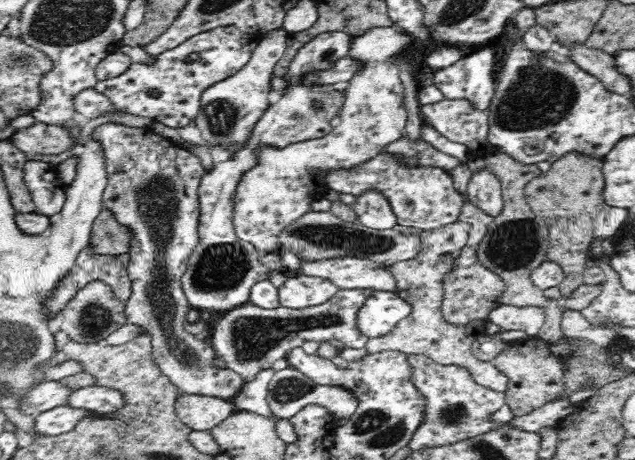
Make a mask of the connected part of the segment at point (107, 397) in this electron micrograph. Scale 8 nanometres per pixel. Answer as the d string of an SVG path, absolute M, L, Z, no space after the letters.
M92 385L84 388L78 388L71 392L67 405L73 408L82 408L100 414L107 412L117 412L125 404L123 393L113 388L105 386Z

